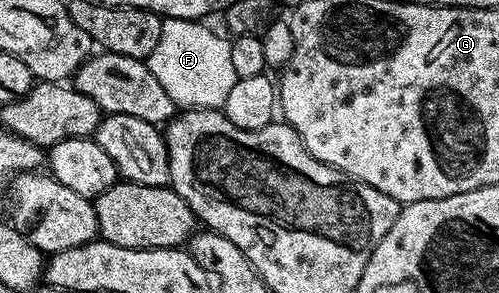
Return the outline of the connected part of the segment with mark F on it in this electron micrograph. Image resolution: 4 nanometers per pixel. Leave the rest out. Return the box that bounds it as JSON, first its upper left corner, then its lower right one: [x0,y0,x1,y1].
[146,18,238,109]

